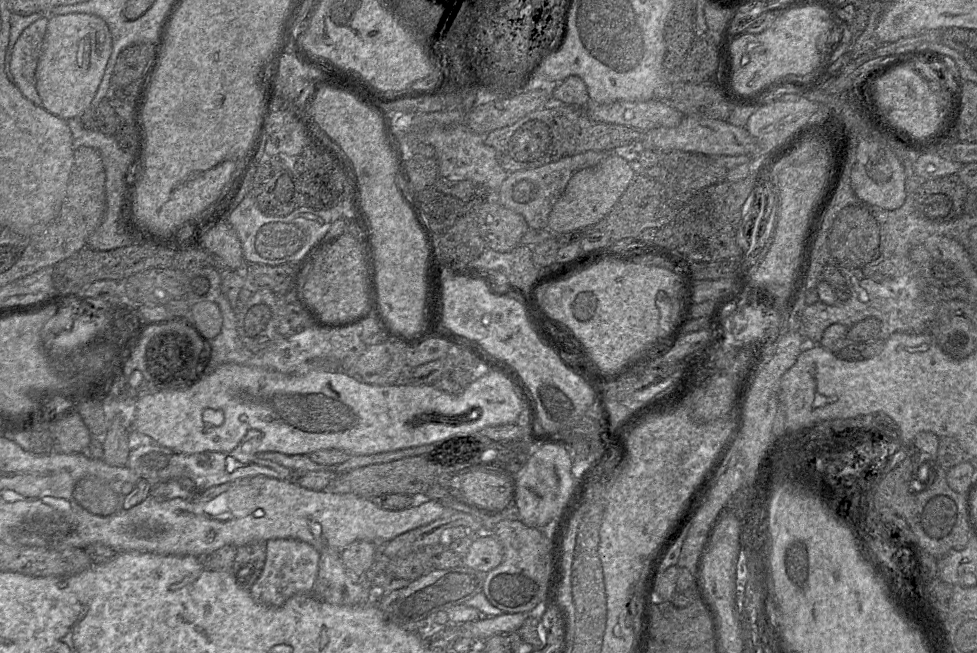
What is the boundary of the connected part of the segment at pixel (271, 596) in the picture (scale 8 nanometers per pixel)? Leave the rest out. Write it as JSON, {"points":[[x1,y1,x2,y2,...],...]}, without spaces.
{"points":[[269,540,264,546,264,566,248,590,253,600,266,607,280,607,297,595,311,594,318,572,319,552,310,544,299,540]]}

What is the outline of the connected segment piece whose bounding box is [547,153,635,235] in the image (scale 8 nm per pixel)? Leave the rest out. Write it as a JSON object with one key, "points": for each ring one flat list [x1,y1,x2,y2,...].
{"points":[[608,153,596,166,576,172,554,204,547,228,555,235,596,224,605,218,635,177,629,162,614,153]]}

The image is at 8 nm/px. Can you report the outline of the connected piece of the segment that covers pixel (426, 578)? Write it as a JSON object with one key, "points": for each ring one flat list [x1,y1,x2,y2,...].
{"points":[[461,565,445,570,427,570,425,574,410,582,405,588,375,596,372,603,383,613,385,621,414,633,417,628,423,628,424,619,440,611,463,605,482,592,485,575,486,573]]}

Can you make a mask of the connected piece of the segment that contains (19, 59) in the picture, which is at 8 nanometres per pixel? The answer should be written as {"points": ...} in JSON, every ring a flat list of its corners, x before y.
{"points":[[41,18,23,30,13,47,9,68,12,82,37,106,42,105,42,100,36,89,35,73,48,21]]}

